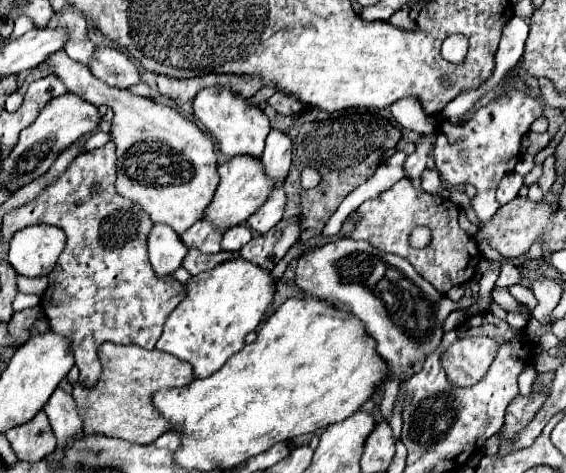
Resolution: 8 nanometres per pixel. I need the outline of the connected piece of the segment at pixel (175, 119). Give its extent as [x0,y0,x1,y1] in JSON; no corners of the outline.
[47,50,219,234]

